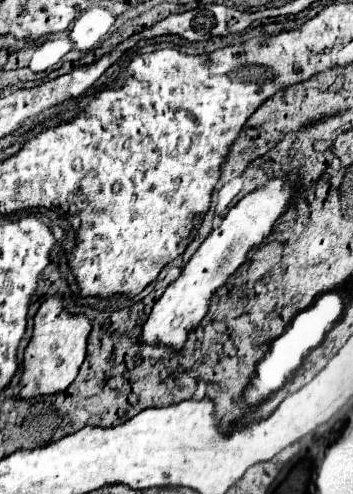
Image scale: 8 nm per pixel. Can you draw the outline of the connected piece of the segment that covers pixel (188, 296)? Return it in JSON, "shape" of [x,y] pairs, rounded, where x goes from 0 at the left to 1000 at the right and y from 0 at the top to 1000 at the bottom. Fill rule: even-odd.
{"shape":[[[771,362],[754,379],[691,395],[646,427],[646,435],[601,464],[601,472],[584,480],[584,488],[561,500],[550,520],[516,545],[510,561],[487,569],[476,585],[459,593],[459,601],[436,613],[436,626],[402,662],[397,690],[425,698],[465,694],[493,706],[510,706],[527,690],[527,678],[544,666],[555,666],[572,642],[584,638],[601,593],[640,577],[646,561],[697,528],[697,512],[748,488],[776,447],[810,427],[822,395],[827,370],[810,362]]]}

